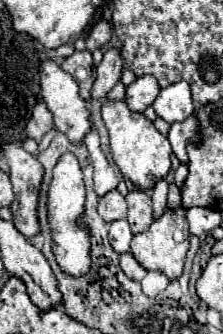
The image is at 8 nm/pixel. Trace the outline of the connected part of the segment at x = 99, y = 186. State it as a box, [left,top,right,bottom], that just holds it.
[84,128,118,196]

